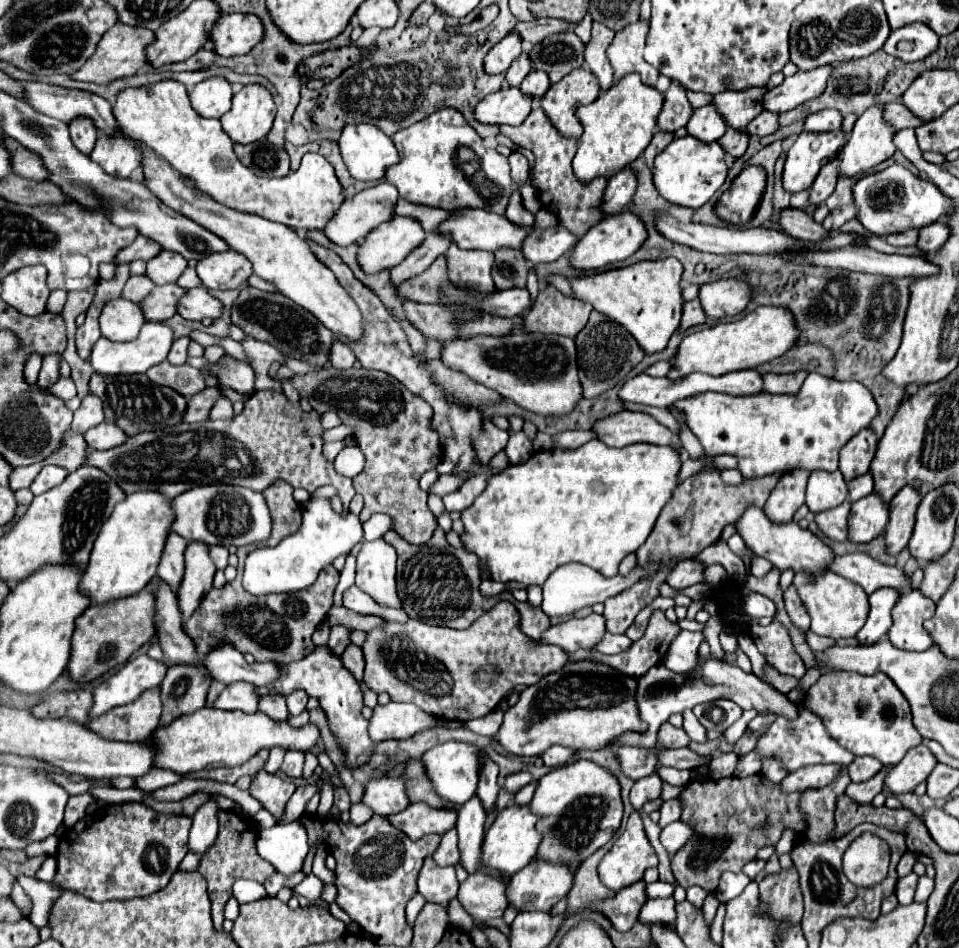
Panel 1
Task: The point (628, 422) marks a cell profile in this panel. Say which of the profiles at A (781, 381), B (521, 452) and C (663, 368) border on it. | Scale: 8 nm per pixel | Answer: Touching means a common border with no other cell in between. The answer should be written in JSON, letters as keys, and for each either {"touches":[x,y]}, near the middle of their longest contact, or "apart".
{"A":"apart","B":"apart","C":"apart"}

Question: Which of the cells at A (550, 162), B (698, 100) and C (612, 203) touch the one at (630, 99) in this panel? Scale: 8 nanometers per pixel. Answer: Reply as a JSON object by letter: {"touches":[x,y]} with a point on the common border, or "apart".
{"A":{"touches":[573,172]},"B":"apart","C":{"touches":[619,172]}}

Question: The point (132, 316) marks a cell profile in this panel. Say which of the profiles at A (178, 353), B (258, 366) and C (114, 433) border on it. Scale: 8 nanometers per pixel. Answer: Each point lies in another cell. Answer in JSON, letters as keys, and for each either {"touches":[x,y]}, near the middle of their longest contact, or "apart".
{"A":"apart","B":"apart","C":"apart"}

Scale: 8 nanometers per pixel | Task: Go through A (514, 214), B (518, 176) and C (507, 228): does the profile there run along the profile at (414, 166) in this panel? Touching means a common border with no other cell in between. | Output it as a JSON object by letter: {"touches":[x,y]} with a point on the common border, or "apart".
{"A":{"touches":[508,200]},"B":{"touches":[509,172]},"C":{"touches":[484,209]}}

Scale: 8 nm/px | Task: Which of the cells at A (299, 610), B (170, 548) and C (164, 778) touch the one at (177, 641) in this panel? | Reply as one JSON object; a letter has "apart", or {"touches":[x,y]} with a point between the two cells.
{"A":{"touches":[191,639]},"B":{"touches":[167,582]},"C":"apart"}

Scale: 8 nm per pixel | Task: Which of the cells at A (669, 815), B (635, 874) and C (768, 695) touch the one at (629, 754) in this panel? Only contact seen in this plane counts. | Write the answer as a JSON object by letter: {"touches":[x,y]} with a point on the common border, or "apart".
{"A":"apart","B":"apart","C":{"touches":[634,745]}}

